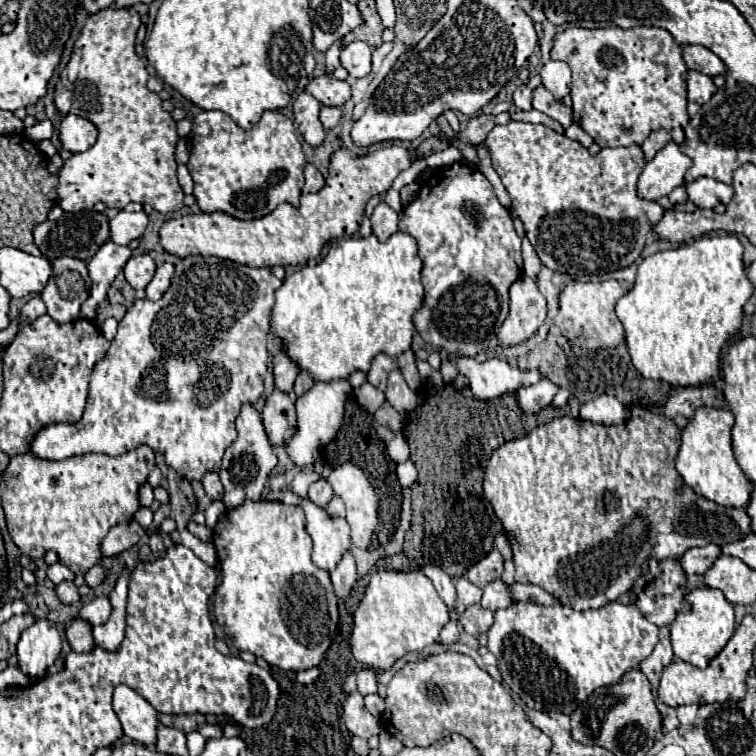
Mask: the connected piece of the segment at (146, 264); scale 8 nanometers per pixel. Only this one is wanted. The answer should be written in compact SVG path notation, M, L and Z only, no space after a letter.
M134 255L128 259L126 267L124 267L124 275L126 275L126 281L130 283L130 287L134 289L144 289L152 277L154 277L154 271L156 271L156 265L154 265L154 259L150 255Z

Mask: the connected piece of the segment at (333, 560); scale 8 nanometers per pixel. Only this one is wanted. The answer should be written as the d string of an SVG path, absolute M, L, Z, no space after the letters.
M308 499L300 505L306 513L306 531L314 541L312 561L316 567L330 573L342 559L342 553L350 549L350 527L344 519L330 519L326 509Z

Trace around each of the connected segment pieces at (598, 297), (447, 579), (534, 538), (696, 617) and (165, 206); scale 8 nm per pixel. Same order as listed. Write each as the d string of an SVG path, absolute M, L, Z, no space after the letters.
M614 279L602 283L568 283L560 295L560 309L554 317L554 325L560 327L562 335L586 349L612 349L624 341L624 327L614 313L614 305L628 291Z
M428 565L428 567L422 567L422 571L432 579L438 595L442 597L442 601L450 607L450 609L456 609L458 601L456 601L456 587L454 587L454 581L450 575L446 575L442 569L434 567L434 565Z
M634 407L632 411L634 415L630 421L612 427L572 417L552 419L526 437L506 441L494 451L486 467L484 493L496 517L502 521L514 551L516 581L530 581L572 609L598 609L626 595L634 579L644 573L650 555L656 559L682 557L682 553L692 547L708 543L726 545L750 533L750 517L744 509L722 507L714 501L706 505L706 499L698 497L680 479L674 467L680 445L680 429L676 423L650 409Z
M710 587L694 589L688 593L686 599L692 605L692 609L688 613L678 613L676 621L670 625L674 655L686 663L692 663L692 665L704 669L724 649L724 645L736 631L734 607L732 607L732 603L726 601L722 591L710 589Z
M108 7L88 17L76 45L74 53L60 75L56 85L54 103L62 115L74 113L82 115L98 127L98 139L86 153L74 153L58 173L58 205L64 211L92 209L94 203L102 201L108 207L124 209L130 201L148 203L158 213L176 213L182 209L182 187L176 179L176 159L174 149L178 143L176 121L168 111L162 109L162 101L156 93L148 91L148 71L144 61L134 51L136 31L140 27L140 15L130 9Z

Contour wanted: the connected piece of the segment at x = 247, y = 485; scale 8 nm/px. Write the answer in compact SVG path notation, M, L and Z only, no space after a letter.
M242 405L242 411L236 419L236 429L238 429L238 439L226 449L222 467L220 467L220 481L224 485L224 505L226 509L234 509L242 505L244 499L260 501L264 483L270 475L270 471L276 467L276 455L272 451L272 445L268 441L268 435L262 427L260 413L252 405Z

